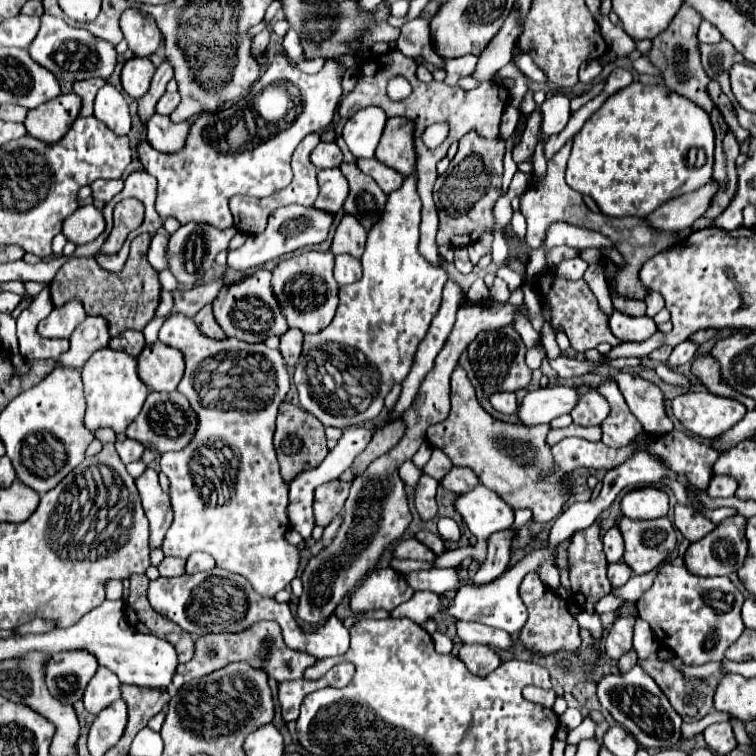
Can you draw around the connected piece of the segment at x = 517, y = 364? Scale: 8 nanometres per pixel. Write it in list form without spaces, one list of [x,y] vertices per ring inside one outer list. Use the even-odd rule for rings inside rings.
[[[513,326],[481,332],[481,336],[469,344],[469,360],[487,394],[515,392],[531,382],[531,368],[525,364],[525,344]]]

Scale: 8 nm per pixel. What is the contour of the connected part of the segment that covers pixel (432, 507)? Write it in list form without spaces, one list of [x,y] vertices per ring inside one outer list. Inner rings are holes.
[[[421,474],[419,478],[419,488],[415,492],[415,508],[421,516],[423,522],[433,520],[437,514],[437,504],[435,504],[435,490],[437,490],[437,480],[431,476]]]

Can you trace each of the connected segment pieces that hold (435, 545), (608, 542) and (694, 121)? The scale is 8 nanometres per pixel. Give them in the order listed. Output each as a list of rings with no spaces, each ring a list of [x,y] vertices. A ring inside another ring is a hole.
[[[419,530],[419,532],[415,534],[415,538],[417,538],[417,540],[421,540],[421,542],[423,542],[427,548],[431,548],[431,550],[433,550],[437,556],[445,552],[445,544],[443,544],[443,540],[441,540],[439,536],[431,534],[429,530]]]
[[[617,526],[609,528],[603,536],[603,550],[607,556],[607,562],[619,562],[623,556],[623,536]]]
[[[633,82],[609,96],[573,136],[567,184],[591,196],[607,216],[645,218],[663,202],[699,188],[713,174],[713,128],[709,116],[667,86]]]

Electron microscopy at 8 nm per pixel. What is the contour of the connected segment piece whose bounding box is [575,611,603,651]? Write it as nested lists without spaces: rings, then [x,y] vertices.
[[[582,611],[575,617],[575,620],[577,620],[580,627],[586,627],[591,632],[595,639],[595,648],[600,651],[603,629],[599,614]]]

